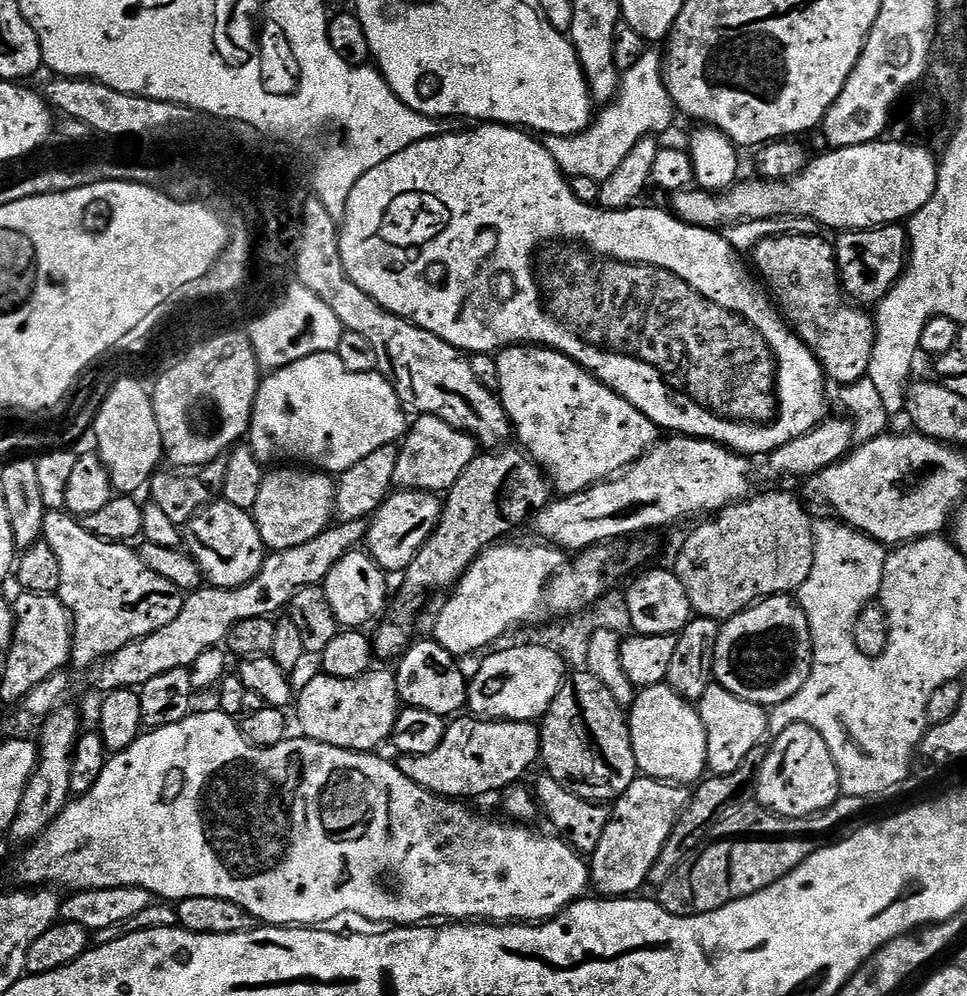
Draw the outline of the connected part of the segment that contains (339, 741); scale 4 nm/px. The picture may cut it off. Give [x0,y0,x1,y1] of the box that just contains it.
[294,670,402,753]

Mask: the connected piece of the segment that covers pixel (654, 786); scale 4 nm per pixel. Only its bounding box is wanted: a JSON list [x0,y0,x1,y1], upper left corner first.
[590,775,690,898]

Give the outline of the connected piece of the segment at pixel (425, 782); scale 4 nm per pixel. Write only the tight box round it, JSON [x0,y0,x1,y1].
[398,718,540,801]

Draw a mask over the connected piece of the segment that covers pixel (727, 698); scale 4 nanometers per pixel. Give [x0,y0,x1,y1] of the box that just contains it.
[698,682,769,776]

